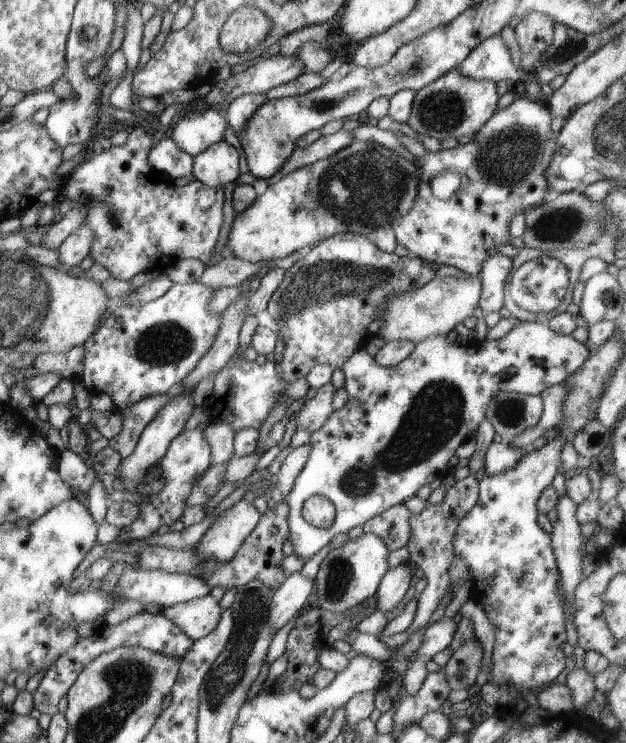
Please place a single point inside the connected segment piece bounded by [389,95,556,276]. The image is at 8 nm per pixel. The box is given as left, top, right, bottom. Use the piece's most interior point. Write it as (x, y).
(501, 168)

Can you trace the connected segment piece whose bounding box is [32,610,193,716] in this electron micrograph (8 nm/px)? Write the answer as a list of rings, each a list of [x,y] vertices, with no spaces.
[[[143,610],[114,625],[97,622],[91,636],[79,636],[77,642],[72,644],[71,648],[68,648],[59,658],[56,658],[44,672],[41,681],[32,694],[33,708],[41,714],[54,715],[57,712],[59,698],[66,694],[82,668],[93,659],[96,659],[101,653],[110,651],[115,647],[143,647],[165,656],[181,658],[192,642],[192,638],[181,632],[176,624],[173,624],[161,613],[151,614]]]

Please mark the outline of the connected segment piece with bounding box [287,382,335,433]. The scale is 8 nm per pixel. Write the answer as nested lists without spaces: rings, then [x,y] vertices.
[[[329,382],[320,386],[315,396],[311,400],[300,403],[298,407],[292,409],[287,416],[293,419],[294,430],[307,430],[312,433],[317,430],[327,415],[333,411],[331,409],[331,397],[335,392],[334,386]]]

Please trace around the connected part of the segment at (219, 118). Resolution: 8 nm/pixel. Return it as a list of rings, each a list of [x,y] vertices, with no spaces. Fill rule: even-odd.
[[[217,108],[183,114],[171,129],[171,140],[183,152],[194,157],[210,144],[223,138],[226,120]]]

